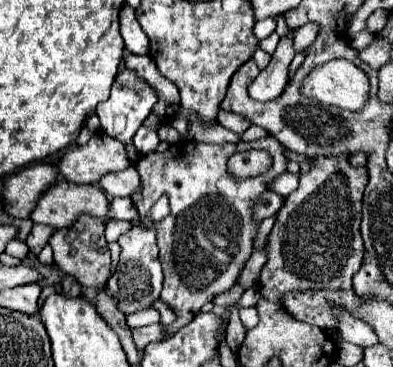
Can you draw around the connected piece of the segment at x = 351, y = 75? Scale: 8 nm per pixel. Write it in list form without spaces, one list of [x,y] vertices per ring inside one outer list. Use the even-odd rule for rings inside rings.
[[[336,59],[328,65],[320,65],[304,81],[304,95],[316,97],[324,105],[336,105],[341,109],[357,111],[364,107],[370,91],[366,73],[354,63]],[[328,97],[332,101],[328,101]]]

